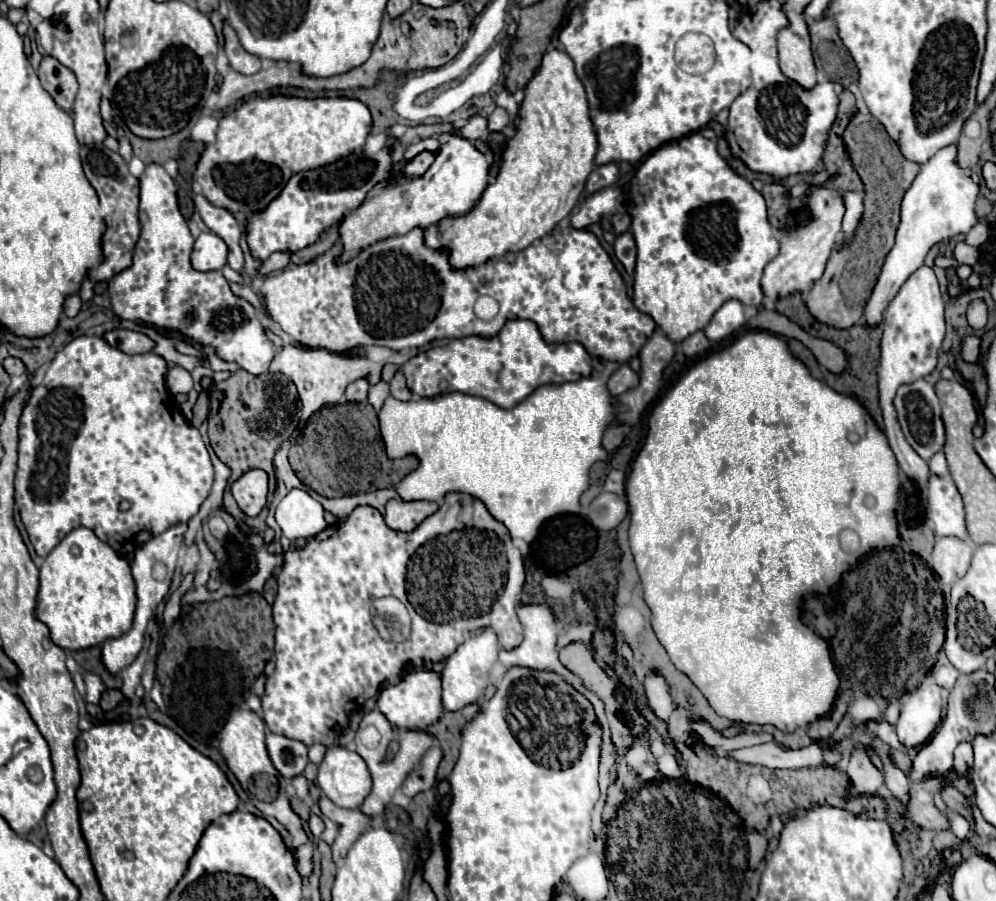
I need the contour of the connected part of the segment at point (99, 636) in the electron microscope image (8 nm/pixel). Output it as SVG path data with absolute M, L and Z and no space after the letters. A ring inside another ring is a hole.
M75 528L69 532L45 558L41 568L41 586L39 586L39 604L37 604L37 618L51 630L51 640L61 646L63 650L85 650L91 646L99 646L109 638L117 638L131 628L133 612L135 612L135 582L131 576L129 562L117 552L101 542L93 530L89 528ZM77 544L81 548L79 556L73 556L69 550Z

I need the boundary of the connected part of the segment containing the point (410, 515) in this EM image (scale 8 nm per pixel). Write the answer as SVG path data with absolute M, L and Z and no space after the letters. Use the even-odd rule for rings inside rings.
M389 500L385 512L385 522L391 530L411 532L415 530L427 516L437 512L437 502L403 502L403 500Z

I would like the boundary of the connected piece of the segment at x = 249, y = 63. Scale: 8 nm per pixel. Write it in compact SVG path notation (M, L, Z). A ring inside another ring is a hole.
M227 20L223 26L223 36L225 36L225 54L229 58L231 68L235 68L241 74L255 74L261 70L261 60L249 52L245 52L245 48L237 40L235 30L229 26Z

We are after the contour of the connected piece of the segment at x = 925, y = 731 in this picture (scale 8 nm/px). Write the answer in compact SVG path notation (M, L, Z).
M929 684L901 696L901 716L895 724L899 742L905 748L925 744L941 722L941 694L937 684Z

